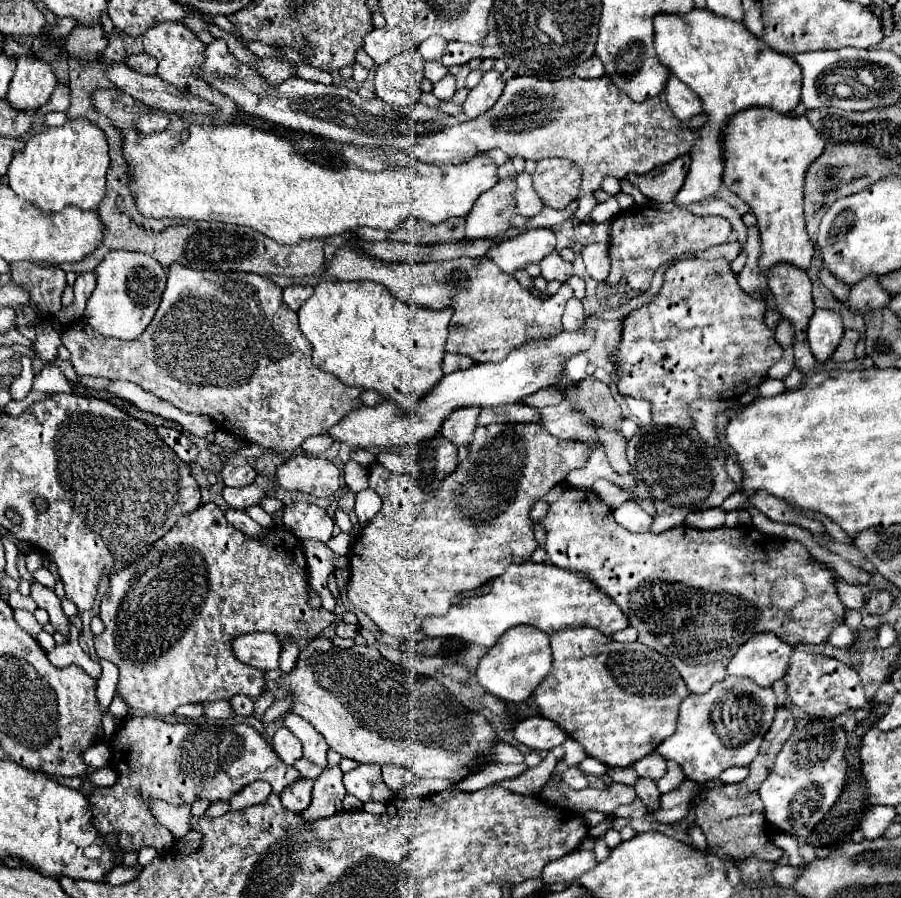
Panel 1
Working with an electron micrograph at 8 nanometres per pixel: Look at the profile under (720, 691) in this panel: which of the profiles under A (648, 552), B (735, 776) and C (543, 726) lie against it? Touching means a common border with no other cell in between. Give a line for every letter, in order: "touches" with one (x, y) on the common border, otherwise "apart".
A: touches (710, 688)
B: touches (730, 768)
C: apart

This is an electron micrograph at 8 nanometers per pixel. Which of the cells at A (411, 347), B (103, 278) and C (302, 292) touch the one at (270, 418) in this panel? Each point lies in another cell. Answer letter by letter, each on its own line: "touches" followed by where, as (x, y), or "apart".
A: touches (316, 366)
B: touches (145, 327)
C: touches (287, 304)

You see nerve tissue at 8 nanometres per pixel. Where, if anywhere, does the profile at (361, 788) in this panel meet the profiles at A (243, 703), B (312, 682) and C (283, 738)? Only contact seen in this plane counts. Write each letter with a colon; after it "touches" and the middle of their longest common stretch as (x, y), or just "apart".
A: apart
B: touches (370, 764)
C: apart

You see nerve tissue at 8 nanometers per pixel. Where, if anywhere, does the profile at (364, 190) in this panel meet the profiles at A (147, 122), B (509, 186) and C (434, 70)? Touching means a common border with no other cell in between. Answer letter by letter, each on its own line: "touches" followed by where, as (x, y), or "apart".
A: touches (154, 132)
B: touches (479, 197)
C: apart

